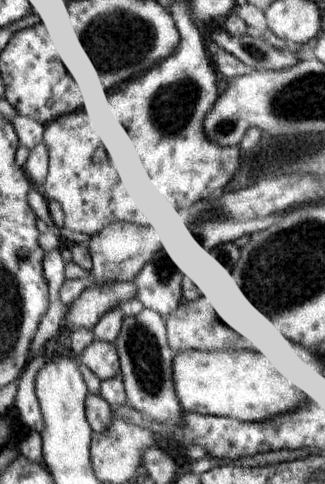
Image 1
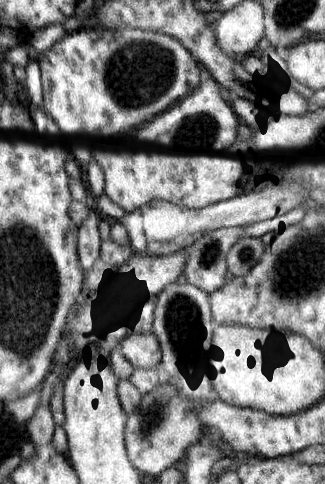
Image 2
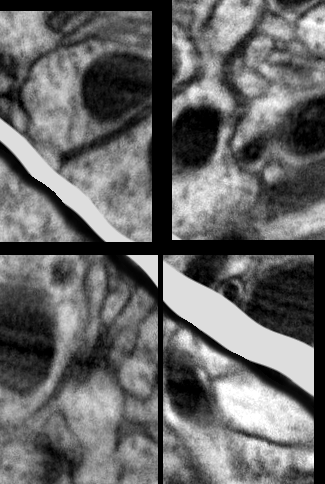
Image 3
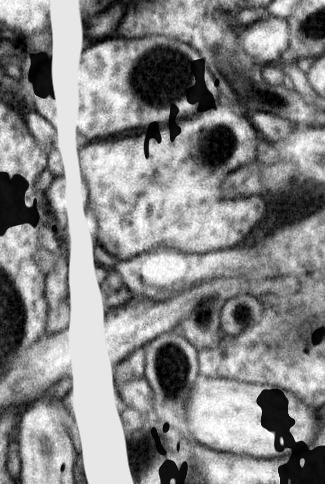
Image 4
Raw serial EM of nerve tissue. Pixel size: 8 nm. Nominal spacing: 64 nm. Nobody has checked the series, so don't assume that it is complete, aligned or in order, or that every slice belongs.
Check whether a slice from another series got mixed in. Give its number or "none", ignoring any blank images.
none

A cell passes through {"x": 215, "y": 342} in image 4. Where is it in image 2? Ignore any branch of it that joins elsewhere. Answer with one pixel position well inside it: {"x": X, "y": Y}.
{"x": 207, "y": 269}

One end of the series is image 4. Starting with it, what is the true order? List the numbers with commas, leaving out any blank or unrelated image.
4, 2, 1, 3

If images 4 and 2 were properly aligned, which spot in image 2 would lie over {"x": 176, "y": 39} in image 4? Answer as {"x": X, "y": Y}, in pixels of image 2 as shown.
{"x": 153, "y": 32}

